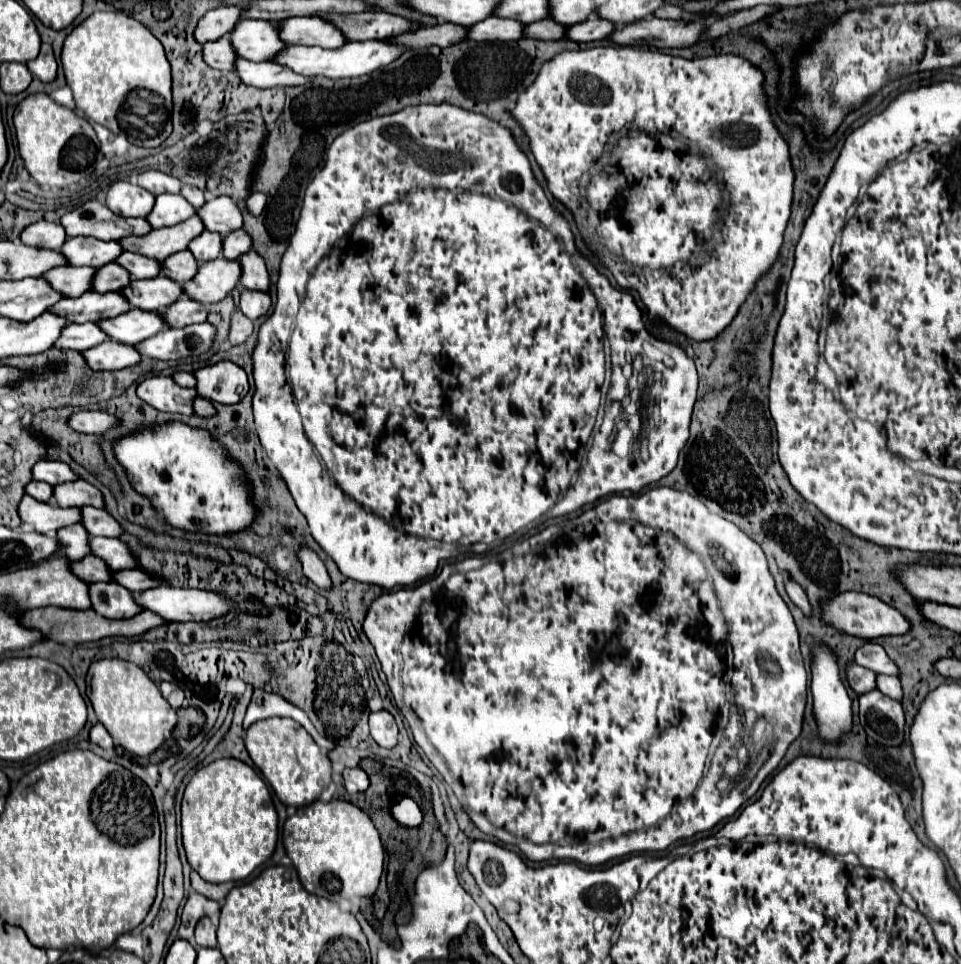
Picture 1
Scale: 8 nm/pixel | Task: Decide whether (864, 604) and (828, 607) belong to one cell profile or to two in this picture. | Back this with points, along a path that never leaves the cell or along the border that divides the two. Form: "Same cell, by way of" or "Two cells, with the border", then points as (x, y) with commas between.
Same cell, by way of (846, 603)

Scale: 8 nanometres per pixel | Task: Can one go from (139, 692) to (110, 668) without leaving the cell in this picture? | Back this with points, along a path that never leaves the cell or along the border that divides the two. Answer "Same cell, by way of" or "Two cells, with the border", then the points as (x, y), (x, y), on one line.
Same cell, by way of (121, 684)

